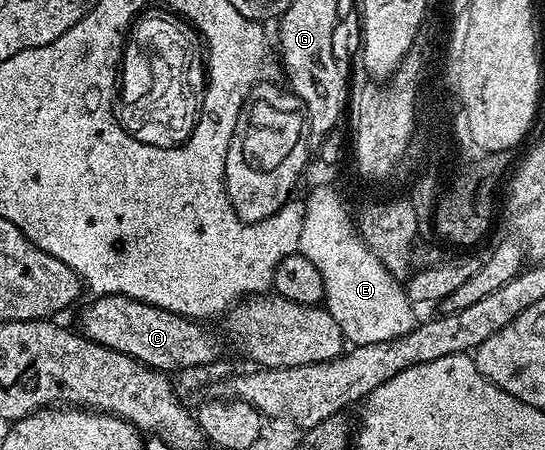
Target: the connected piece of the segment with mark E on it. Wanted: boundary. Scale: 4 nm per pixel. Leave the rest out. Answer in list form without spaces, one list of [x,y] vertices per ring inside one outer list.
[[[316,187],[306,195],[304,208],[306,221],[302,221],[299,254],[305,255],[322,275],[323,306],[338,321],[345,340],[352,345],[370,345],[410,333],[418,323],[417,308],[401,280],[368,250],[343,197],[332,187]]]

